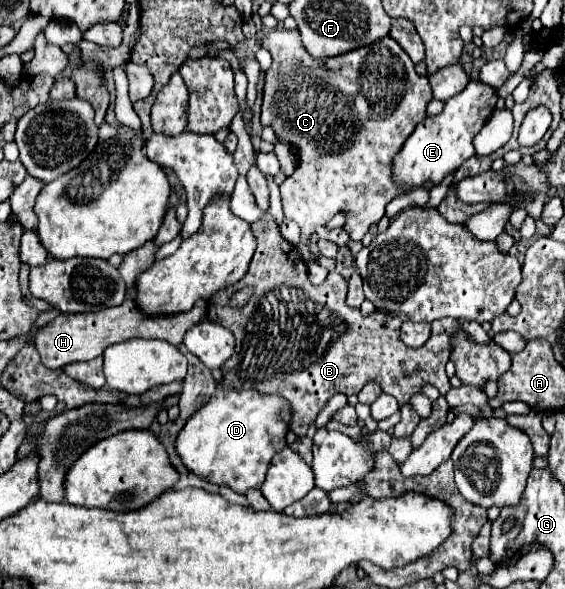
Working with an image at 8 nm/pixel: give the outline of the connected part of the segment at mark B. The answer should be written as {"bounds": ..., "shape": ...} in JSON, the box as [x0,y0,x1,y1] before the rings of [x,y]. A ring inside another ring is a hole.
{"bounds":[210,165,490,437],"shape":[[[252,165],[250,171],[246,173],[246,181],[256,199],[256,205],[264,211],[264,215],[258,221],[250,223],[258,247],[256,247],[256,253],[252,257],[250,269],[244,275],[244,279],[240,283],[236,283],[234,287],[228,287],[228,289],[216,293],[210,301],[212,307],[216,309],[218,323],[224,325],[226,329],[230,329],[236,337],[234,353],[222,365],[222,387],[224,389],[256,389],[258,393],[264,393],[264,395],[278,393],[280,397],[284,397],[290,403],[288,429],[294,431],[298,437],[306,435],[308,425],[314,423],[316,415],[328,403],[328,399],[332,395],[336,395],[336,393],[358,395],[360,389],[368,381],[378,383],[382,393],[396,397],[400,407],[410,403],[410,397],[420,393],[426,383],[434,385],[440,391],[440,395],[446,395],[450,389],[450,381],[448,381],[444,365],[448,363],[450,353],[452,353],[452,341],[450,341],[452,333],[462,329],[463,321],[463,331],[468,337],[477,343],[487,344],[490,342],[490,337],[482,329],[481,324],[474,320],[444,317],[444,319],[438,319],[432,323],[432,337],[428,339],[428,343],[424,347],[420,347],[420,349],[406,347],[400,341],[400,319],[398,317],[390,317],[388,313],[378,313],[378,311],[368,317],[362,317],[360,309],[352,309],[346,305],[346,279],[342,275],[332,271],[322,285],[316,287],[310,283],[306,261],[296,253],[298,249],[282,237],[278,225],[272,221],[272,215],[268,213],[266,177],[256,169],[256,165]],[[246,285],[252,287],[252,297],[248,299],[248,303],[242,309],[234,309],[230,305],[232,293],[238,289],[244,289]]]}

